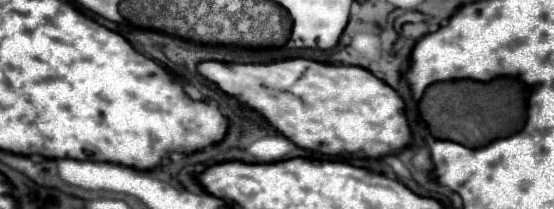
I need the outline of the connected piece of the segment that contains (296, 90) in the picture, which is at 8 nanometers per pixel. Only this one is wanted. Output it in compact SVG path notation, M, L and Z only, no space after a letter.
M287 59L257 65L205 61L199 71L221 91L267 117L295 145L309 151L331 157L381 159L405 149L413 139L401 95L363 67Z

